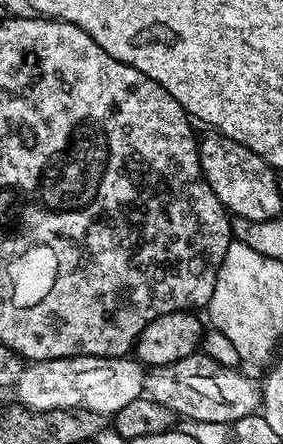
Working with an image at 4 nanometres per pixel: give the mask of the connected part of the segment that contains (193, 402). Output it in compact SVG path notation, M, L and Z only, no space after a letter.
M198 350L179 362L150 367L145 378L144 395L162 406L167 406L174 417L186 416L192 422L235 422L254 415L261 408L261 390L258 381L244 376L241 370L220 365L214 358Z

